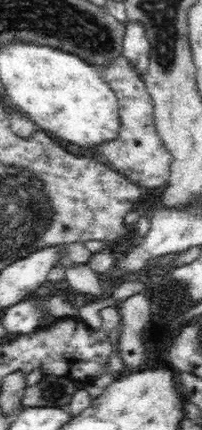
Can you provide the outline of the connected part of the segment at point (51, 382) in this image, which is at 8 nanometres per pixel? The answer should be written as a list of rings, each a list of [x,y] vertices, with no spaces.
[[[46,374],[36,385],[26,388],[21,407],[65,408],[76,390],[74,379]]]

